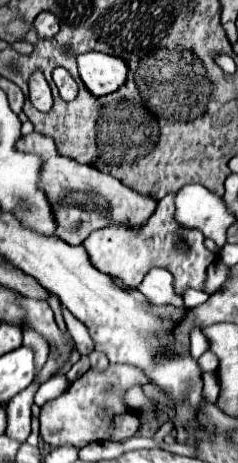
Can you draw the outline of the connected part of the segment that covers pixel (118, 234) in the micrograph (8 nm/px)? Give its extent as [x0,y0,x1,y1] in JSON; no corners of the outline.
[82,195,216,295]

